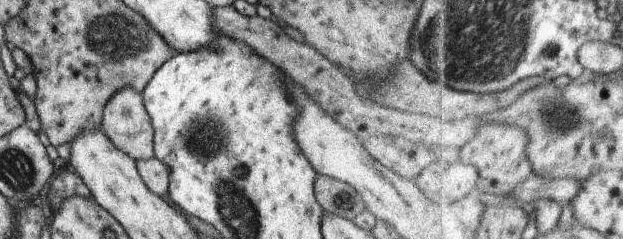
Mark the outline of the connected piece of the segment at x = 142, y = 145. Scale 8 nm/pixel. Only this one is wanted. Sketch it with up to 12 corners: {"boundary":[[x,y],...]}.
{"boundary":[[119,89],[100,129],[134,161],[151,159],[153,130],[141,95]]}

